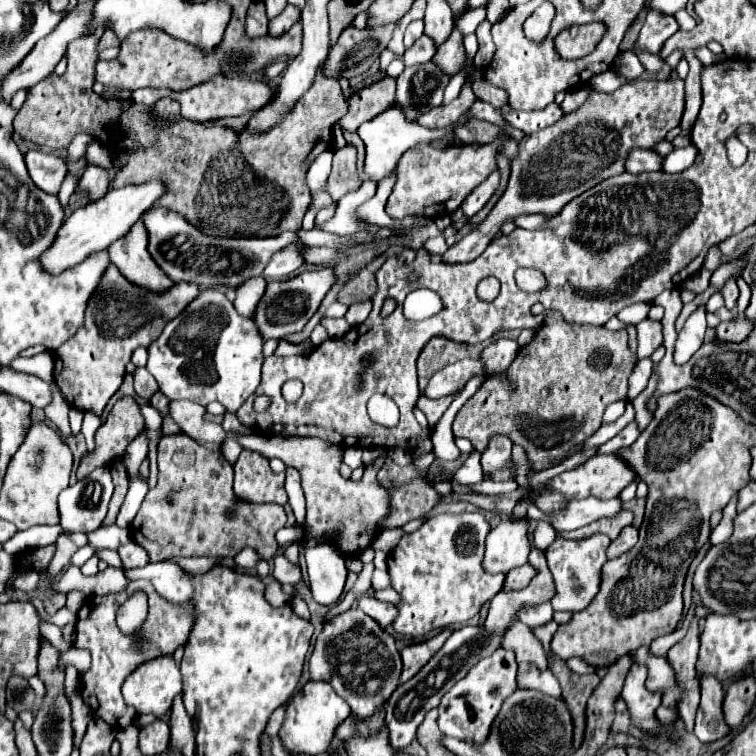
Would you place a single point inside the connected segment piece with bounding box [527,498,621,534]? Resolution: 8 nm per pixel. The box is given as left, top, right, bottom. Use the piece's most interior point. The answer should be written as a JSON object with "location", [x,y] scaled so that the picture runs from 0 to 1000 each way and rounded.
{"location":[765,679]}

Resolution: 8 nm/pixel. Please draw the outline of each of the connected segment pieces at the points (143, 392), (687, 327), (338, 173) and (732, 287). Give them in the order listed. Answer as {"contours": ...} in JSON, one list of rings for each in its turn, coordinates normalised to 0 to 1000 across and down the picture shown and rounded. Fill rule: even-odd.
{"contours":[[[[179,489],[176,492],[176,513],[184,526],[200,529],[200,524],[208,519],[208,505],[194,489]]],[[[922,410],[919,415],[914,415],[914,421],[903,429],[896,452],[893,452],[893,466],[890,474],[896,481],[906,481],[914,476],[914,471],[927,460],[930,455],[930,444],[935,437],[935,426],[933,426],[933,410]]],[[[463,192],[463,197],[443,198],[440,222],[433,238],[433,254],[440,254],[443,265],[478,246],[471,214],[472,200],[468,193]]],[[[970,370],[970,373],[962,373],[962,376],[956,378],[954,389],[956,389],[956,394],[959,394],[959,407],[970,410],[970,407],[972,407],[972,402],[975,402],[975,394],[978,394],[978,381],[975,381],[972,370]],[[967,394],[972,394],[972,397],[967,399]]]]}

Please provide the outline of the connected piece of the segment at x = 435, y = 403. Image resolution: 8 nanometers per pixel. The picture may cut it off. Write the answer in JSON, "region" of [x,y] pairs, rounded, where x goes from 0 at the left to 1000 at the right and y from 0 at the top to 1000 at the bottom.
{"region":[[[562,521],[554,524],[552,529],[552,540],[565,550],[565,558],[567,563],[575,563],[578,556],[586,550],[586,545],[591,542],[591,537],[599,532],[602,524],[589,524],[589,526],[578,526],[578,529],[570,529],[565,526]]]}

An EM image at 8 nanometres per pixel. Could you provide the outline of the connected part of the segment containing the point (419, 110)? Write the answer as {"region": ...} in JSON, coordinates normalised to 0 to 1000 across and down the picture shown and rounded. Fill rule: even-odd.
{"region":[[[575,82],[541,87],[525,103],[525,135],[538,156],[552,159],[557,151],[586,135],[586,119],[597,101],[586,98]]]}

